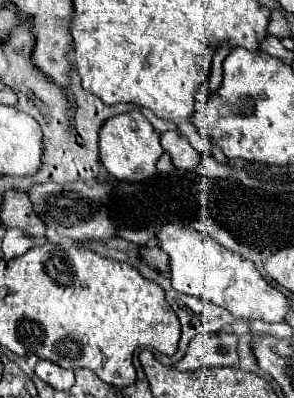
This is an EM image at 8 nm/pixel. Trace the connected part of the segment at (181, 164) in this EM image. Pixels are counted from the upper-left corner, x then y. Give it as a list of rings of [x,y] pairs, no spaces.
[[[168,130],[166,134],[160,134],[160,144],[166,154],[170,154],[172,164],[178,170],[194,170],[202,156],[198,150],[188,142],[188,138],[180,130]]]

